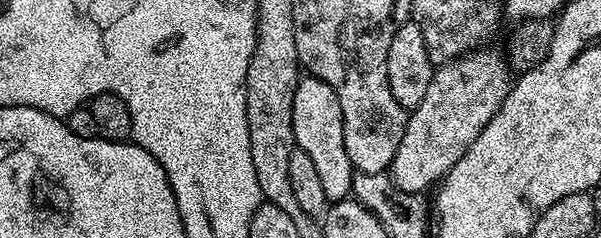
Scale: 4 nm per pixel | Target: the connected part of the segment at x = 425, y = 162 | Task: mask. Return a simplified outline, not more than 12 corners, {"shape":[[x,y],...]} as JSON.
{"shape":[[474,49],[434,70],[393,158],[396,190],[442,180],[511,74]]}

